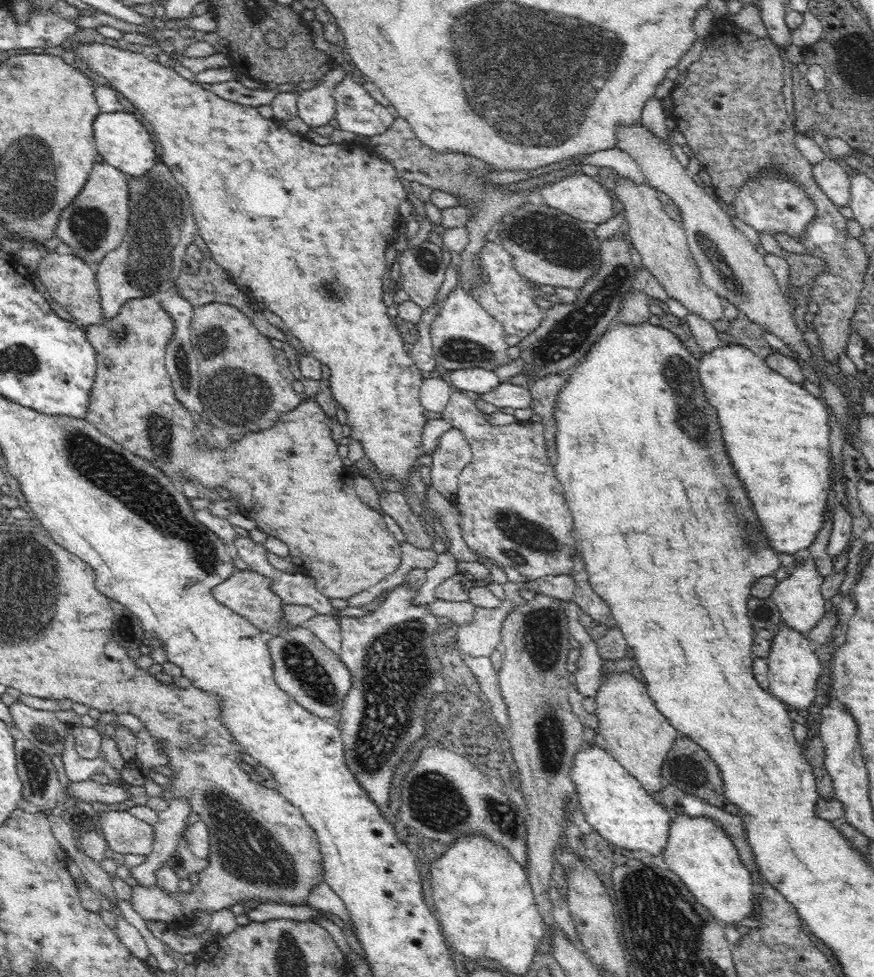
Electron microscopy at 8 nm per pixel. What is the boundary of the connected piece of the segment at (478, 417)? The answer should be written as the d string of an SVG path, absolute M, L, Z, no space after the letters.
M453 391L451 394L450 404L446 406L444 414L441 414L441 419L443 419L450 427L456 428L466 437L466 441L470 443L472 447L470 464L462 470L462 474L458 476L458 490L456 497L456 503L453 506L459 512L460 521L459 528L463 536L464 541L472 553L476 554L476 561L484 564L488 559L493 562L498 562L500 564L505 564L510 566L510 568L516 568L522 576L526 576L529 580L533 581L543 576L558 576L558 575L570 575L573 567L573 557L578 553L578 544L574 543L573 533L574 520L570 518L570 510L566 510L566 502L562 502L562 486L560 482L556 480L554 476L554 466L549 459L549 454L546 450L549 450L546 444L546 431L545 426L542 423L533 424L531 422L510 424L509 426L493 426L485 420L482 412L478 411L475 404L470 400L469 395L463 391Z

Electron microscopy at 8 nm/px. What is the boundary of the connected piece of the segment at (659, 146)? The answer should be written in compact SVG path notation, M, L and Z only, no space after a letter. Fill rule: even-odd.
M641 120L634 122L634 124L620 126L616 130L617 142L614 147L628 153L632 157L640 170L646 176L648 184L654 187L657 191L667 194L673 202L677 205L677 209L681 214L680 220L684 220L682 226L688 234L688 244L695 261L698 263L699 269L702 273L702 280L705 286L709 286L711 290L715 290L722 298L728 298L734 306L738 306L752 322L762 326L764 330L776 334L780 340L784 340L792 350L796 350L804 360L807 360L810 366L814 366L814 360L810 358L810 350L804 344L809 338L805 337L805 333L794 324L793 307L791 307L772 273L772 269L766 265L765 257L760 255L754 245L746 238L742 231L734 227L731 217L722 210L718 203L704 188L695 183L695 180L688 174L686 167L684 167L678 158L672 153L667 140L663 140L647 126L641 123ZM698 236L706 236L720 252L720 256L724 258L724 262L732 268L734 278L738 280L738 284L742 286L742 292L732 290L722 274L712 266L710 258L706 256L706 252L702 250L698 240ZM746 300L746 302L744 302ZM772 312L774 318L772 318Z

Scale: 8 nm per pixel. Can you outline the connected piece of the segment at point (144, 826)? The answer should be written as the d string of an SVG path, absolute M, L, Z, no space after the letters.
M128 811L99 813L97 822L113 856L148 856L152 852L155 837L153 826Z

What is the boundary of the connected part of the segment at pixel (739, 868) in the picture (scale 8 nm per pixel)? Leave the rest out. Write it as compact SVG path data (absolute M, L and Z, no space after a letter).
M678 815L671 821L669 837L662 853L670 872L679 876L696 901L708 908L720 924L738 928L739 923L749 917L756 896L752 892L750 870L742 863L740 853L725 828L721 828L715 820L706 816Z

